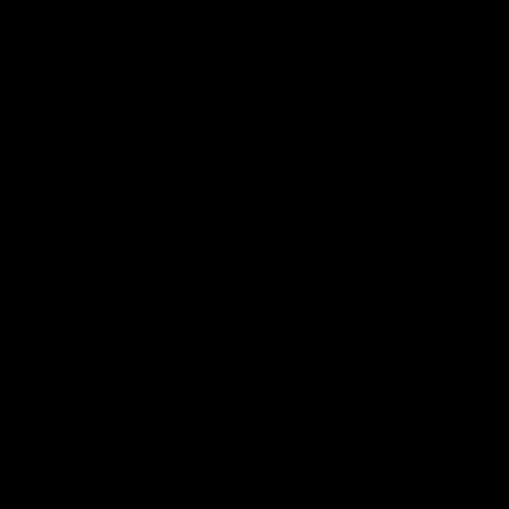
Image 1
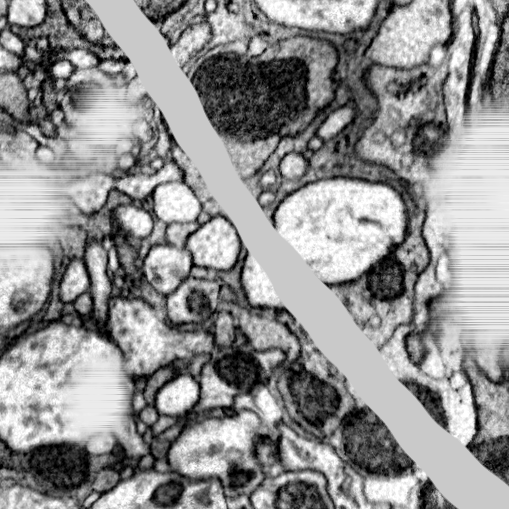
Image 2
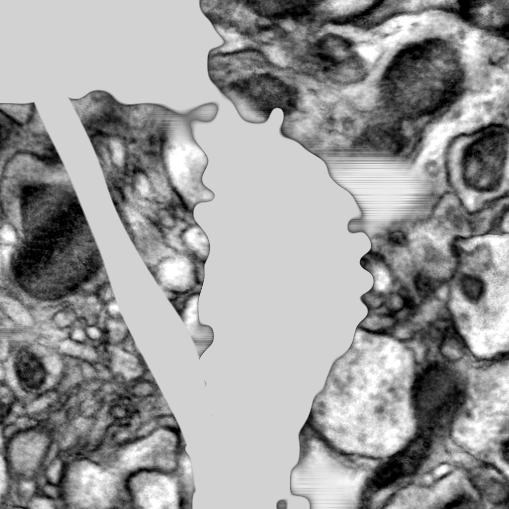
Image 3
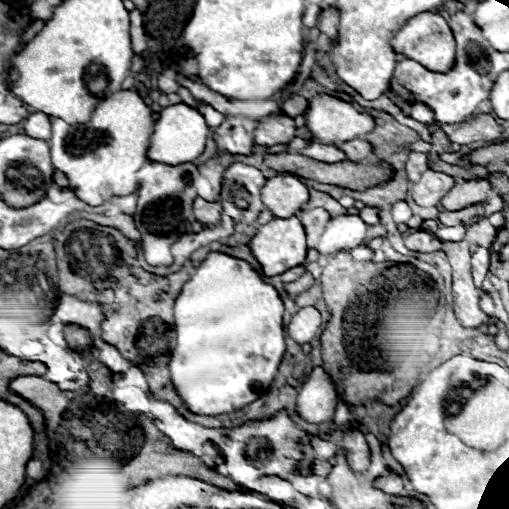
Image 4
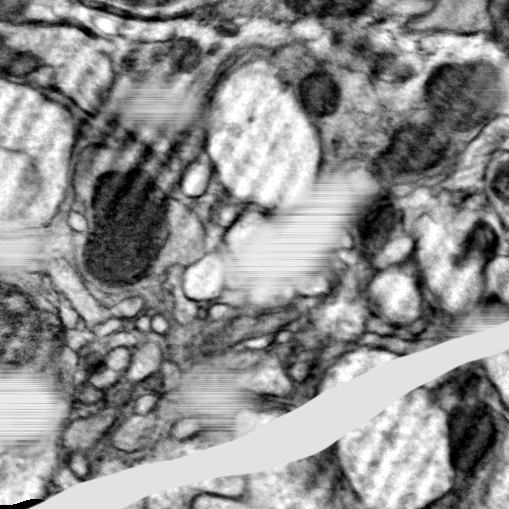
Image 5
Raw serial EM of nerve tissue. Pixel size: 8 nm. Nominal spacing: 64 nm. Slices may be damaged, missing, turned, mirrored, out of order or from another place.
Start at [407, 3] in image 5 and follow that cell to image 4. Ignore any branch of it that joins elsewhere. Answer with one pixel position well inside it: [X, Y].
[52, 399]

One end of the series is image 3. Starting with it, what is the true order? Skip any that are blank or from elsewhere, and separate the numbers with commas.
3, 2, 5, 4

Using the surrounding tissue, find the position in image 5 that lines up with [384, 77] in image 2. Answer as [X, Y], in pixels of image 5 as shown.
[118, 99]

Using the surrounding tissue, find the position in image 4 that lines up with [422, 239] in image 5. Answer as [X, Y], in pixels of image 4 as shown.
[130, 169]

